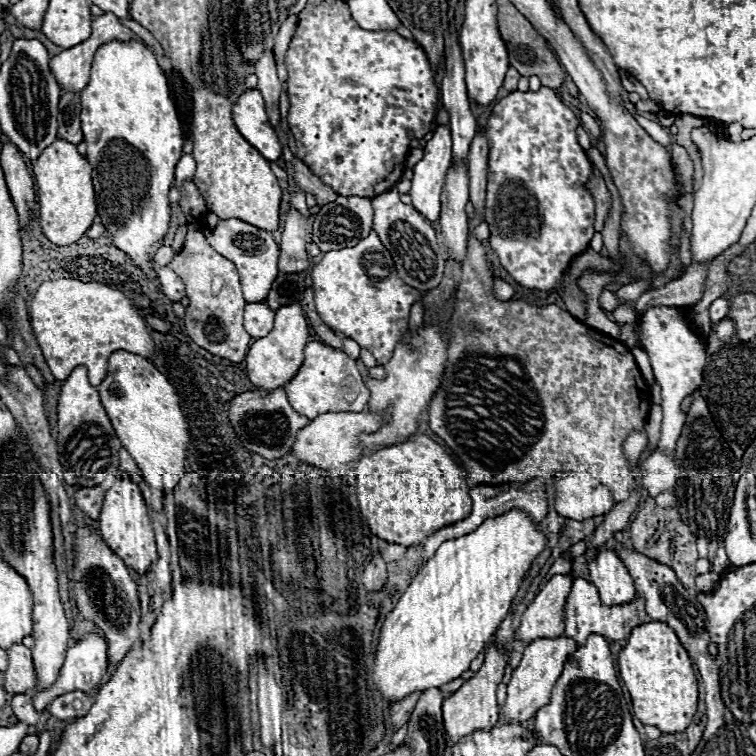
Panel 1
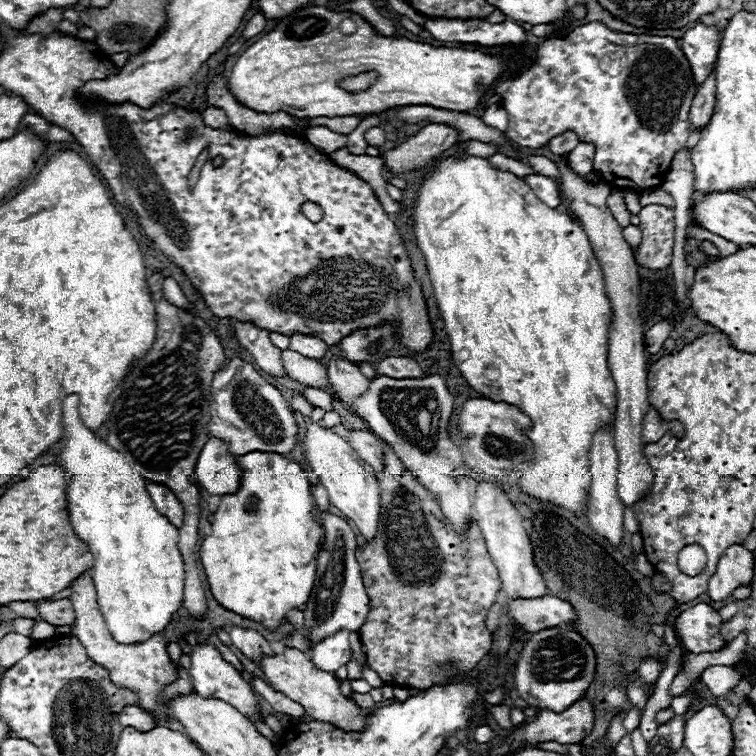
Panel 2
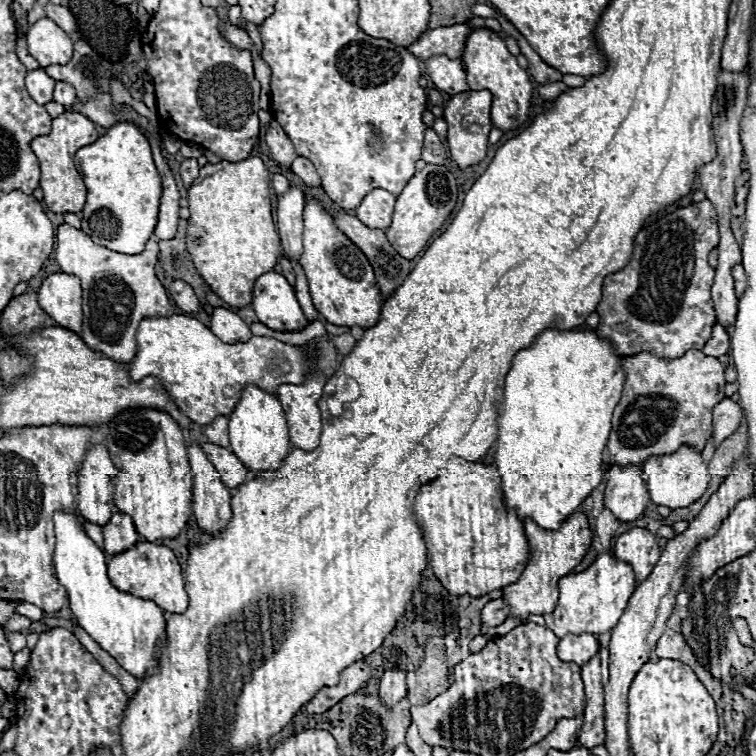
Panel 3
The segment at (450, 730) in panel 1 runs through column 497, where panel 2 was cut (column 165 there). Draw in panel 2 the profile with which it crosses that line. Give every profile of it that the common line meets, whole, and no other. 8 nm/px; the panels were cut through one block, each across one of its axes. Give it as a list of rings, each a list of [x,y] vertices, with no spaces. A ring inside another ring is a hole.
[[[84,572],[84,576],[80,576],[80,580],[74,580],[70,588],[72,588],[70,602],[72,602],[74,612],[76,612],[74,636],[84,644],[88,658],[94,660],[96,664],[100,664],[102,668],[106,668],[110,672],[110,680],[118,688],[128,688],[128,690],[136,692],[138,706],[144,708],[144,712],[152,714],[160,722],[172,722],[172,716],[170,716],[172,698],[164,706],[158,706],[164,688],[178,678],[178,670],[168,656],[168,650],[166,650],[168,644],[164,642],[164,638],[160,634],[156,634],[150,640],[146,640],[144,644],[120,644],[120,642],[116,642],[110,636],[106,622],[104,622],[104,616],[96,604],[96,592],[94,592],[94,584],[92,584],[90,574]]]

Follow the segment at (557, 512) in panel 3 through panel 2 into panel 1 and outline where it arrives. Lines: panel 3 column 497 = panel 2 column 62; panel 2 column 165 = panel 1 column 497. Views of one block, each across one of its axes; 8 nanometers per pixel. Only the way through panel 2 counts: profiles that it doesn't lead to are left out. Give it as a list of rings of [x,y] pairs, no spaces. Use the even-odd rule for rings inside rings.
[[[514,508],[514,512],[496,516],[494,520],[484,520],[466,536],[446,540],[420,568],[408,590],[382,624],[374,666],[374,680],[382,692],[382,698],[398,702],[416,690],[424,692],[428,688],[440,688],[442,684],[460,678],[460,674],[470,668],[470,662],[484,650],[486,642],[502,624],[526,572],[544,546],[546,538],[538,530],[538,524],[530,520],[526,512],[518,512],[518,508]]]

